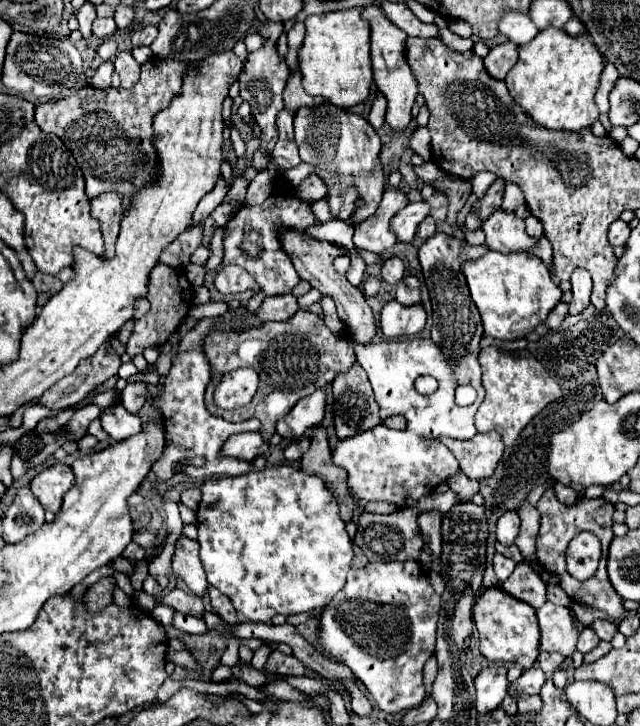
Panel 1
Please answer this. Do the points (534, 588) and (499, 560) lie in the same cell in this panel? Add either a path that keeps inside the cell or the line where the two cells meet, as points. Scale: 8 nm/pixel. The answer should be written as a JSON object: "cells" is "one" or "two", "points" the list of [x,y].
{"cells":"two","points":[[500,584],[503,583],[503,581],[506,581],[511,576],[511,573],[513,573],[515,567],[518,564]]}

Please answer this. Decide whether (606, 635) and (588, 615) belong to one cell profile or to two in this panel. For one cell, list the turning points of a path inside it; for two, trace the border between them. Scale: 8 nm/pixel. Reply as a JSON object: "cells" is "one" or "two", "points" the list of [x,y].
{"cells":"two","points":[[589,627],[589,625],[591,625],[591,623],[593,623],[595,619],[605,619],[606,621],[609,621],[610,623],[618,627]]}

